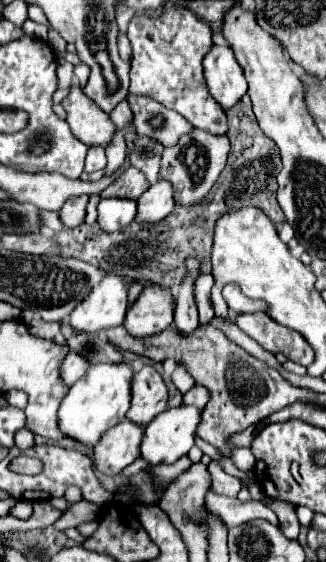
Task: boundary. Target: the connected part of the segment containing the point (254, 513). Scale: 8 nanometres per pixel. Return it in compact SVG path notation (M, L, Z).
M207 492L205 496L205 506L209 508L211 514L219 516L219 520L227 526L227 528L233 528L233 526L239 526L247 520L253 520L253 518L265 518L269 520L271 524L279 526L277 522L277 516L269 512L269 508L259 502L259 500L247 500L247 502L239 502L237 498L225 498L225 496L217 496L213 492Z

